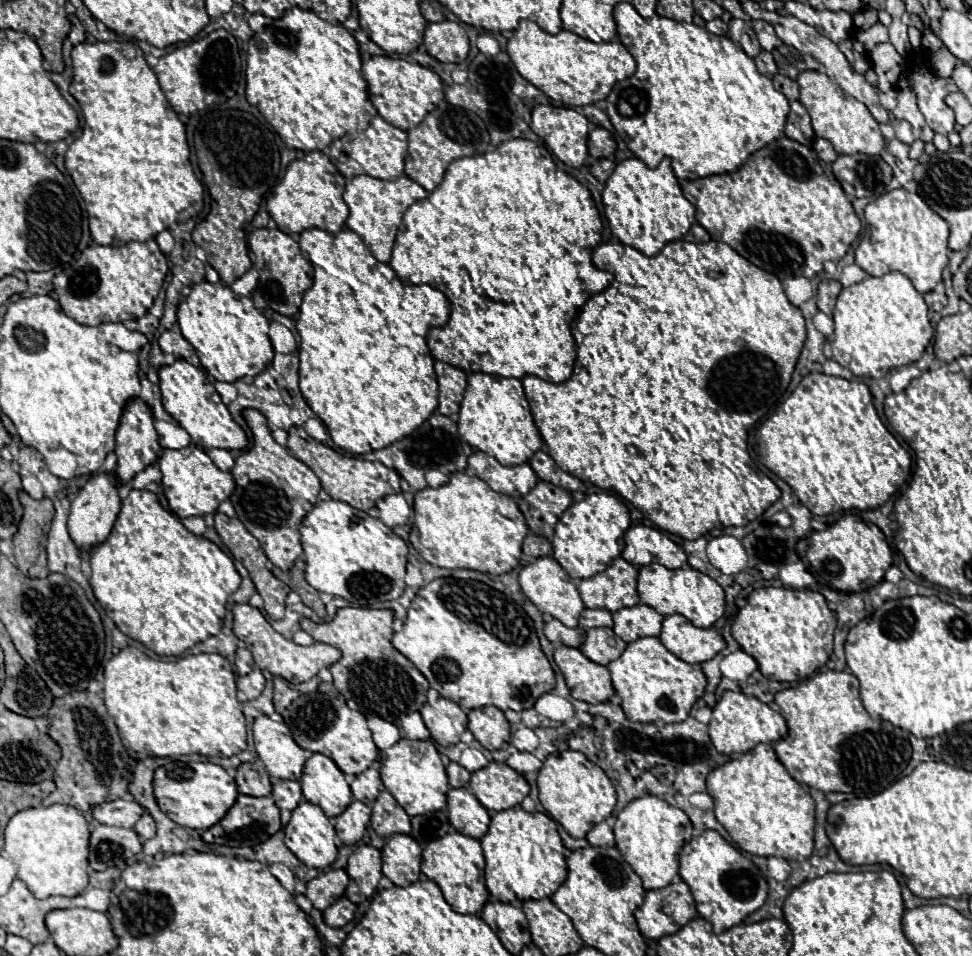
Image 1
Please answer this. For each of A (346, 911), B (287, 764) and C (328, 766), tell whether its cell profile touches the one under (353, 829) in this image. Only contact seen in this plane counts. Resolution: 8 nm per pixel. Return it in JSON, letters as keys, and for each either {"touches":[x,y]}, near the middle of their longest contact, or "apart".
{"A":"apart","B":"apart","C":{"touches":[344,810]}}

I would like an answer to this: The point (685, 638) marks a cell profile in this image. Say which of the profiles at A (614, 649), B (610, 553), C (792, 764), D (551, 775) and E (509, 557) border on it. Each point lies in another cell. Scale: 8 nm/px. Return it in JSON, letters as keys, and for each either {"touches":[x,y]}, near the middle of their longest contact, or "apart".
{"A":"apart","B":"apart","C":"apart","D":"apart","E":"apart"}

